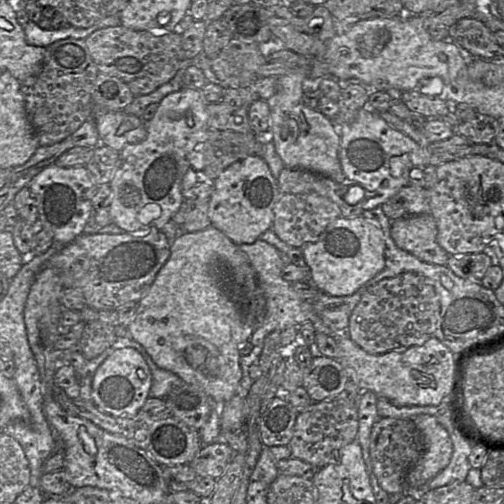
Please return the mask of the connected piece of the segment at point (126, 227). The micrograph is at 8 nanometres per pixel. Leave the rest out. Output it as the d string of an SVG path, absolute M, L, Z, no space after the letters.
M182 88L165 96L159 103L153 118L146 122L146 137L139 143L128 144L120 152L117 167L109 186L112 202L108 212L114 224L133 236L146 236L151 231L161 231L179 210L184 198L182 179L188 169L202 170L205 167L206 141L209 138L208 113L201 91Z

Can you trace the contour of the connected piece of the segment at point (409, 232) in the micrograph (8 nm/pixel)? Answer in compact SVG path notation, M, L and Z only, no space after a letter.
M430 213L391 222L391 237L400 249L423 262L446 265L450 255L439 245L437 234L437 224Z

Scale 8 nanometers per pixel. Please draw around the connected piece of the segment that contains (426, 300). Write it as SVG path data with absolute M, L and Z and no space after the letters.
M405 272L385 278L365 291L352 311L347 335L372 355L422 345L434 337L440 309L439 295L431 281L420 274Z

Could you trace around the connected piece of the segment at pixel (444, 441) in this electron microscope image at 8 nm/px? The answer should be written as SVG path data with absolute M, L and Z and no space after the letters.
M421 414L413 422L422 441L422 455L405 477L407 489L420 488L436 477L450 462L452 440L435 417Z

